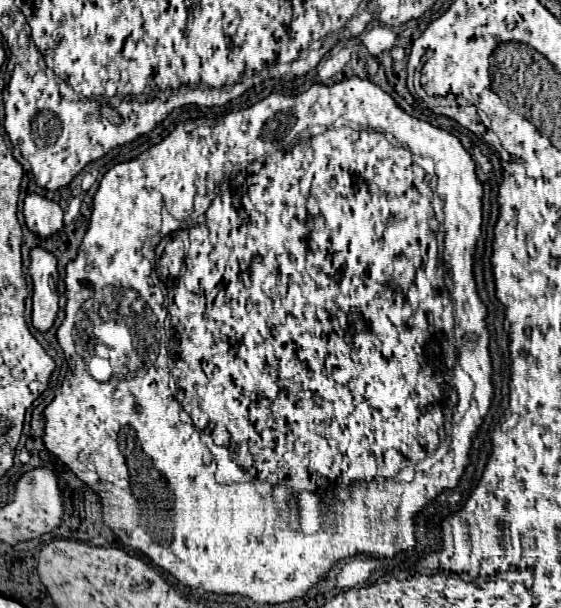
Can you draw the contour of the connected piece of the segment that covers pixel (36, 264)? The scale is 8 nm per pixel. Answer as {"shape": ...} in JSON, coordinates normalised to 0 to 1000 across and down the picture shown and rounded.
{"shape":[[[61,408],[53,414],[57,434],[53,434],[53,454],[61,467],[57,484],[57,536],[82,549],[103,516],[103,441],[100,441],[100,421]]]}

